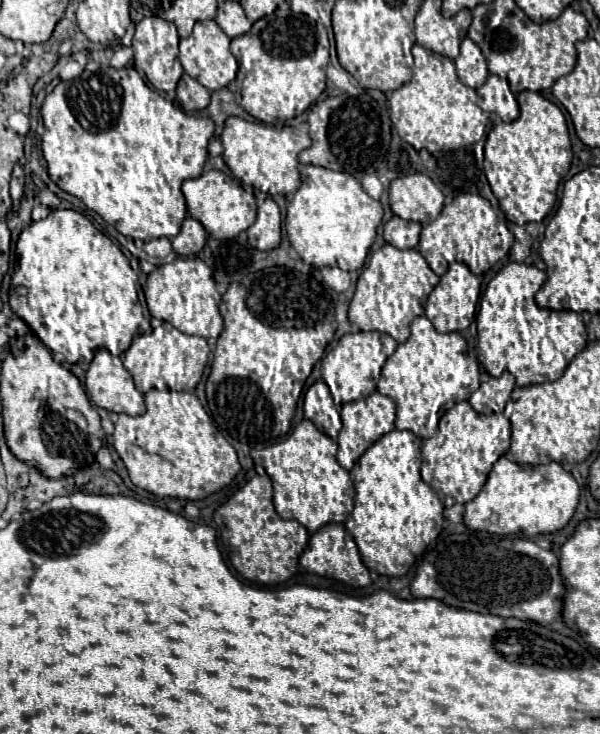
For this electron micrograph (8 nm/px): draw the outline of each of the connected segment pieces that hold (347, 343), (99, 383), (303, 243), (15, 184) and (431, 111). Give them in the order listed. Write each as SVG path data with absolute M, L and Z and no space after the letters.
M359 331L359 333L343 335L339 339L337 347L331 349L321 361L323 381L327 383L335 405L341 407L343 403L351 403L351 401L369 397L377 389L379 373L381 373L387 357L395 351L395 347L397 347L397 343L381 345L381 333L377 333L377 331L369 331L369 333Z
M107 349L95 353L85 387L91 401L107 411L125 415L143 415L145 411L143 395L135 389L129 371L123 367L121 359L113 357Z
M317 165L301 167L301 187L293 195L285 229L293 249L313 267L339 267L343 271L359 271L365 265L369 247L375 241L377 225L383 219L383 207L371 199L361 183L347 175Z
M17 163L13 169L13 179L11 179L11 199L13 199L13 211L19 209L19 199L23 193L23 167Z
M413 45L413 59L415 59L415 65L413 65L411 81L393 91L391 105L389 105L391 107L391 121L393 121L399 137L405 143L413 145L417 151L427 149L429 153L451 151L451 149L459 149L459 147L477 143L485 135L489 115L477 105L477 93L459 81L459 77L455 73L453 59L433 53L421 45Z

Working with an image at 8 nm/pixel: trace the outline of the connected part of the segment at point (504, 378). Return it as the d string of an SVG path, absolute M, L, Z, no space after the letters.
M505 371L501 377L491 377L487 383L481 383L481 387L469 397L469 403L477 413L503 413L503 407L509 401L513 387L515 377Z

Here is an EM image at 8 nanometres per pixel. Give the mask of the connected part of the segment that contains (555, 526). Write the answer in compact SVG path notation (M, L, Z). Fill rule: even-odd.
M503 457L491 469L481 493L465 505L463 523L473 531L487 531L495 535L525 533L535 537L541 533L561 531L573 517L579 505L579 485L571 473L559 463L547 465L517 465Z

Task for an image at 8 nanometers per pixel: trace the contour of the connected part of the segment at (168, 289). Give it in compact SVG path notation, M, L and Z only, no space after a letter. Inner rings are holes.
M177 257L171 263L159 265L153 273L149 273L144 294L149 313L155 319L171 323L181 333L217 339L223 331L223 319L217 307L221 295L217 293L211 269L199 257Z

